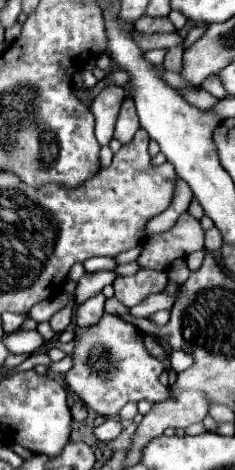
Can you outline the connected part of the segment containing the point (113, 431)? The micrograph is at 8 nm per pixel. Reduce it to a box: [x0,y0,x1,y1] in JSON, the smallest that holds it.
[94,418,122,443]

